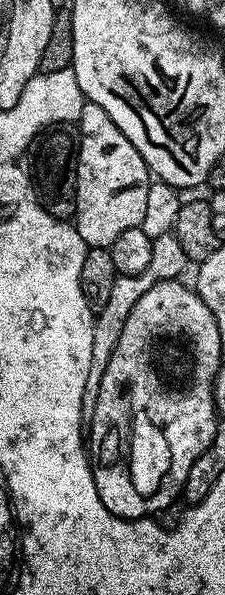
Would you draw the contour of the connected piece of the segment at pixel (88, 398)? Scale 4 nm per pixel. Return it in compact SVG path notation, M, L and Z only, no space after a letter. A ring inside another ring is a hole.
M167 234L154 238L152 246L152 259L148 261L148 267L140 274L131 276L118 276L116 282L112 282L112 294L104 307L97 309L92 330L92 366L88 370L88 382L84 386L84 402L82 403L83 417L89 418L96 410L96 398L100 394L100 382L104 378L104 370L116 350L116 342L120 342L120 330L124 330L124 322L128 322L128 314L132 314L132 306L140 302L156 282L179 279L182 271L188 267L188 261L184 254L184 246L173 234Z

